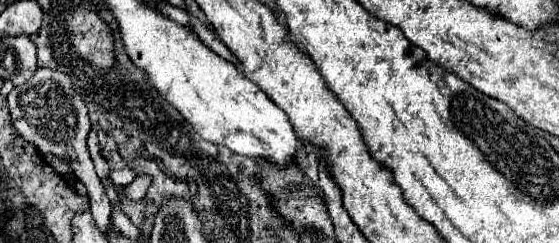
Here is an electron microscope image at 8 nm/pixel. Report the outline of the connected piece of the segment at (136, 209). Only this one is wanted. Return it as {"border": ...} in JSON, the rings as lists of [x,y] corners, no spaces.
{"border":[[[120,197],[120,203],[122,203],[122,211],[132,219],[132,223],[134,225],[142,225],[142,211],[144,211],[144,201],[138,201],[138,203],[134,203],[134,201],[128,201],[126,197]]]}

